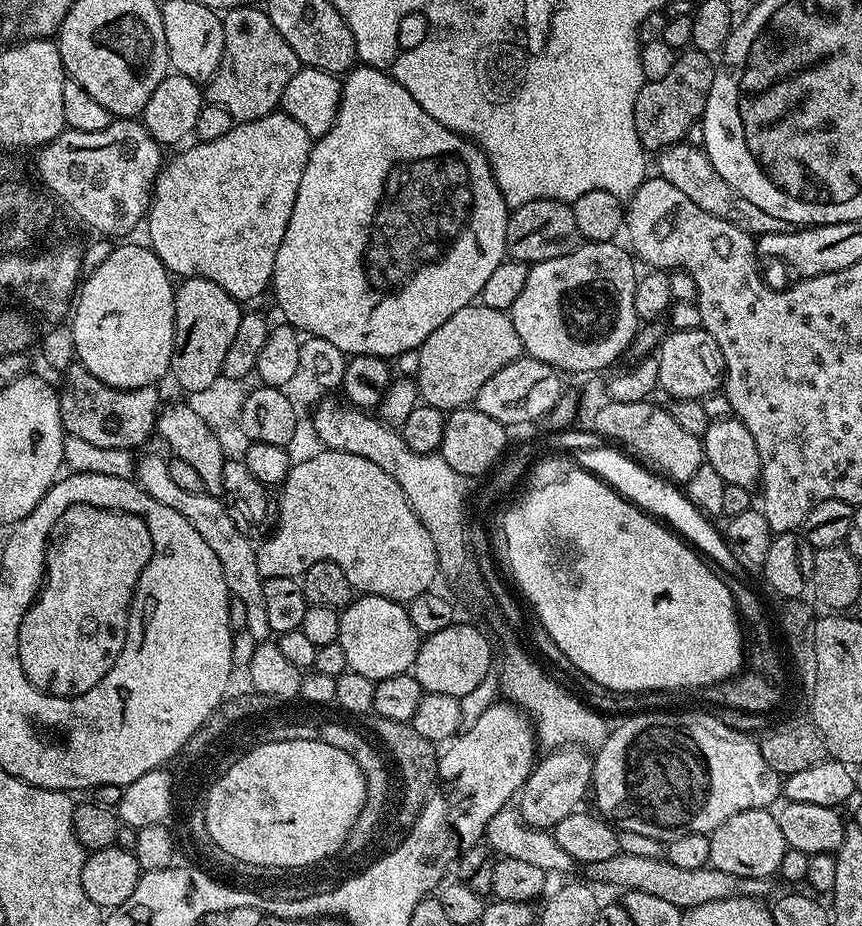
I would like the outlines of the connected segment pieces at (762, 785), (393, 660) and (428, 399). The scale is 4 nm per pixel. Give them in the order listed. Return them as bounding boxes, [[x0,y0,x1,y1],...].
[[591,710,782,842],[338,594,421,682],[414,302,524,410]]

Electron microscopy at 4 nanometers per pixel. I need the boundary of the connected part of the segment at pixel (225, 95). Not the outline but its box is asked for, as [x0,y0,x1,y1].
[206,7,302,122]

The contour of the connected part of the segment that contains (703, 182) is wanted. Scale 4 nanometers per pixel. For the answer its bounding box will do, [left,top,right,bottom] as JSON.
[654,142,790,238]

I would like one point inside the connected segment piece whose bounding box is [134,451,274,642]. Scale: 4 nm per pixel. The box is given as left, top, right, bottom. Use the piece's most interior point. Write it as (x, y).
(208, 514)

